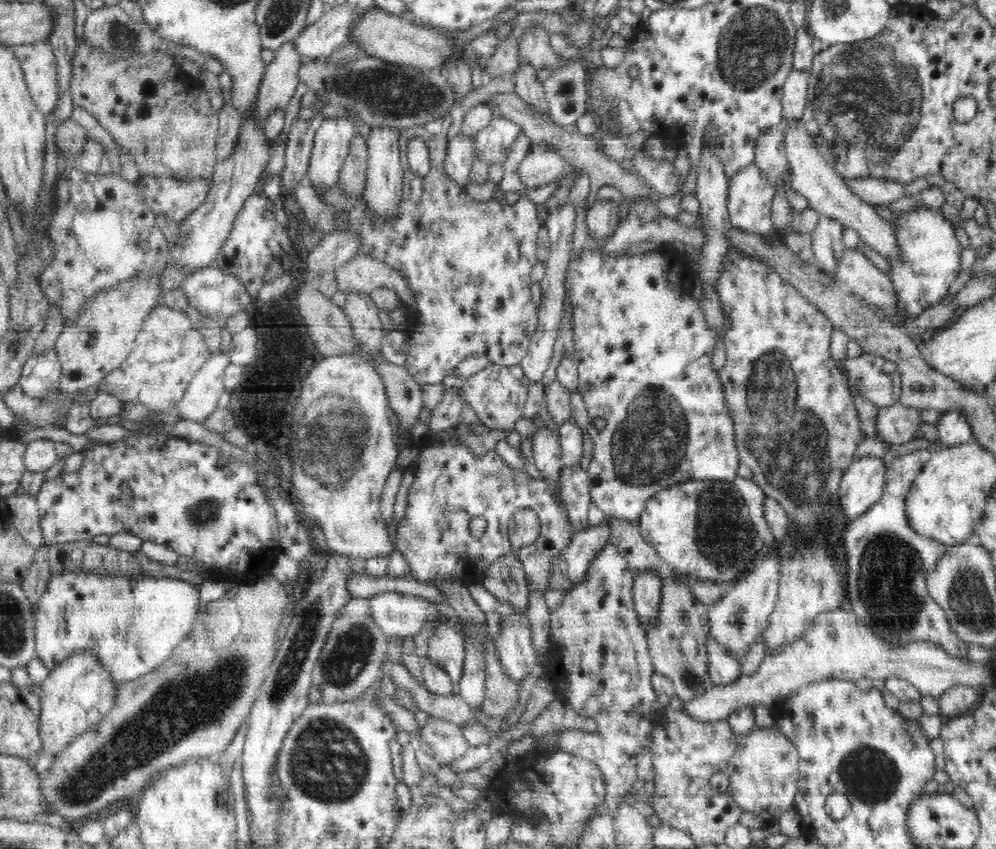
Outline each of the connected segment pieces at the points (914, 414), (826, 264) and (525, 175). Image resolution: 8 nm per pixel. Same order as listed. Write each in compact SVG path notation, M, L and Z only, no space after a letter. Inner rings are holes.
M899 402L879 407L875 420L879 438L888 444L904 444L922 437L920 413L920 410L902 406Z
M820 215L816 230L811 234L815 256L814 263L824 273L834 277L834 280L837 280L835 276L837 264L846 250L842 240L845 229L846 226L840 221L826 215Z
M542 143L532 144L527 156L519 165L518 175L530 190L561 178L567 164L556 149Z

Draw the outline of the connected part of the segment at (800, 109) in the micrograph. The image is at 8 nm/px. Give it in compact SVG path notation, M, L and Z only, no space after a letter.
M792 69L784 81L781 97L783 107L783 119L796 124L802 120L807 104L809 70Z

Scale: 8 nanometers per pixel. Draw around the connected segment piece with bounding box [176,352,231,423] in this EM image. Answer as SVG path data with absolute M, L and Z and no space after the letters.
M228 353L212 354L196 372L182 400L176 404L176 415L201 423L218 407L218 399L225 391L224 372L230 364Z

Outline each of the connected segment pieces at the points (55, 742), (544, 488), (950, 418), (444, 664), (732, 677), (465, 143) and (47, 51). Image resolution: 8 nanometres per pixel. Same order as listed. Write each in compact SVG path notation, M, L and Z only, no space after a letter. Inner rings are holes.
M79 651L70 658L59 662L46 677L46 680L39 685L40 699L40 738L42 739L43 750L57 756L64 750L77 736L94 730L100 722L108 716L114 708L118 694L118 686L113 683L111 674L107 668L96 658L96 655L89 651Z
M425 438L420 445L420 450L411 468L414 470L414 481L408 492L406 511L396 528L397 548L406 559L412 577L416 581L427 582L431 585L440 585L443 581L451 579L463 582L464 558L484 556L488 560L494 560L494 558L514 554L519 558L526 573L528 589L542 594L547 591L550 586L552 562L559 561L574 533L570 528L568 511L556 499L552 485L546 479L530 477L524 469L510 467L494 449L487 450L480 457L474 454L465 442L456 445L450 441L442 441L442 438L429 440ZM518 509L530 509L536 512L541 530L536 544L515 549L511 545L507 526L510 517ZM478 516L486 520L486 530L480 538L474 537L470 532L470 522L472 518L478 518Z
M954 409L939 414L937 436L944 447L966 444L974 439L972 427L966 417Z
M442 622L428 640L429 652L426 658L430 658L433 664L440 665L453 683L458 682L463 675L465 642L460 630L446 622Z
M712 633L708 634L708 668L714 685L733 683L741 673L741 664L736 656L729 654L715 641Z
M459 132L449 140L444 169L453 182L462 189L470 182L470 171L474 160L476 142Z
M44 40L13 47L20 63L29 94L40 113L46 116L58 105L61 94L58 67L53 48Z

